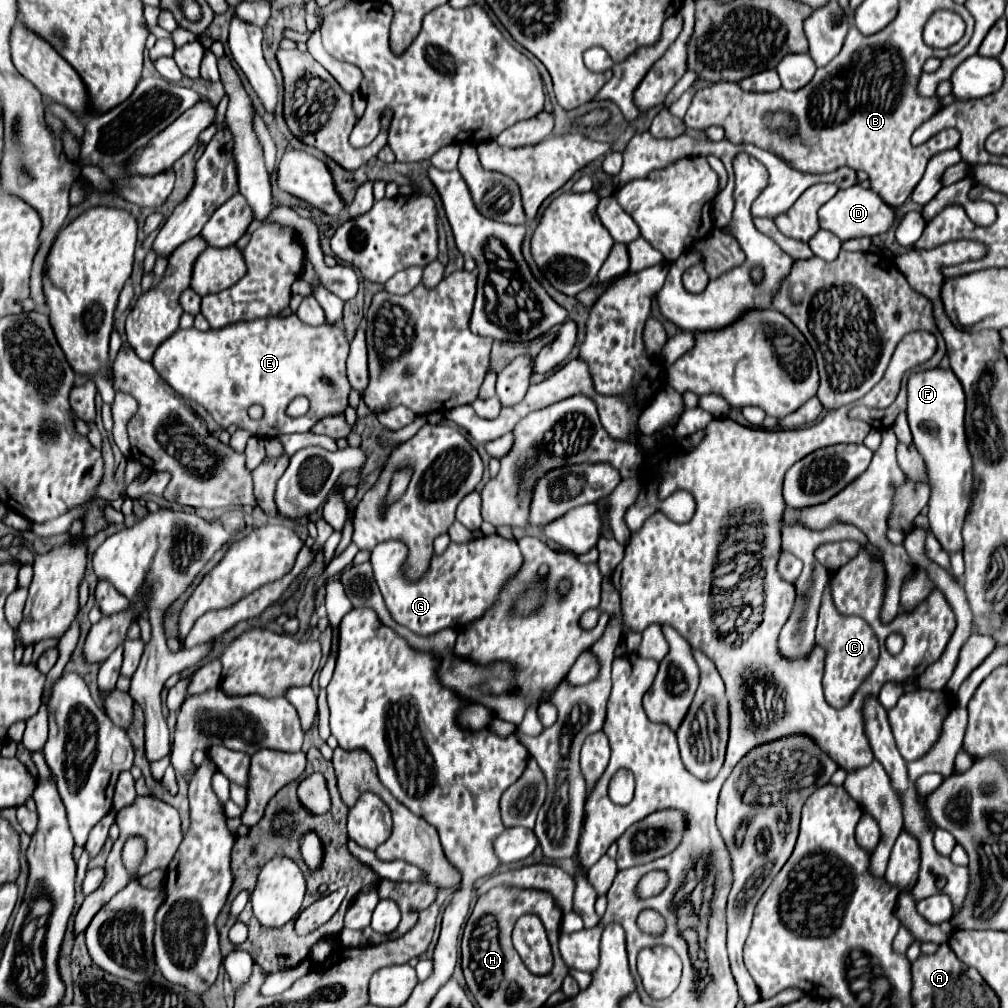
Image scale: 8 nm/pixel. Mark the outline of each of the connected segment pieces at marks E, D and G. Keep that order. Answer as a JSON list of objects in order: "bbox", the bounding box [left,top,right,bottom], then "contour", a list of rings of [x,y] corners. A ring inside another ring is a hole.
[{"bbox":[151,314,351,438],"contour":[[[297,314],[285,316],[285,318],[259,318],[253,322],[235,322],[221,330],[207,330],[201,332],[197,328],[189,330],[177,330],[173,336],[169,336],[161,346],[155,350],[151,364],[163,376],[163,380],[175,388],[185,398],[193,398],[201,402],[209,414],[215,418],[215,422],[221,428],[237,426],[247,428],[257,438],[275,438],[279,434],[293,434],[293,432],[309,432],[325,412],[343,412],[347,408],[347,396],[351,390],[351,384],[345,374],[345,360],[349,354],[349,342],[345,338],[345,332],[341,326],[329,328],[329,324],[323,326],[307,326],[297,318]],[[321,378],[327,378],[329,382],[323,382]],[[295,396],[307,396],[309,400],[309,412],[299,418],[289,418],[285,414],[289,402]],[[259,404],[263,406],[263,418],[251,420],[247,418],[249,406]]]},{"bbox":[819,184,895,240],"contour":[[[859,184],[839,190],[821,210],[819,210],[819,226],[823,230],[833,232],[841,240],[851,240],[851,238],[861,238],[861,236],[877,236],[889,230],[893,224],[895,212],[889,204],[885,204],[871,188],[863,188]]]},{"bbox":[371,534,523,636],"contour":[[[499,534],[481,536],[467,544],[451,542],[443,554],[431,558],[425,574],[405,584],[403,588],[403,542],[389,540],[373,548],[371,564],[375,580],[381,588],[383,600],[389,614],[401,626],[407,626],[411,632],[421,636],[431,636],[445,628],[465,628],[467,624],[483,618],[487,610],[497,604],[499,592],[503,586],[519,572],[523,566],[523,556],[517,542],[511,542]]]}]

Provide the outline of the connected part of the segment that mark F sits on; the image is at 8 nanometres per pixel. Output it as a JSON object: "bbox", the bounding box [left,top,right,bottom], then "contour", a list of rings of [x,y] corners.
{"bbox":[907,368,971,554],"contour":[[[933,368],[913,372],[907,380],[907,420],[911,426],[913,442],[923,454],[929,480],[929,524],[931,532],[947,554],[963,552],[961,526],[971,500],[971,456],[965,438],[965,394],[959,378],[953,370]]]}

